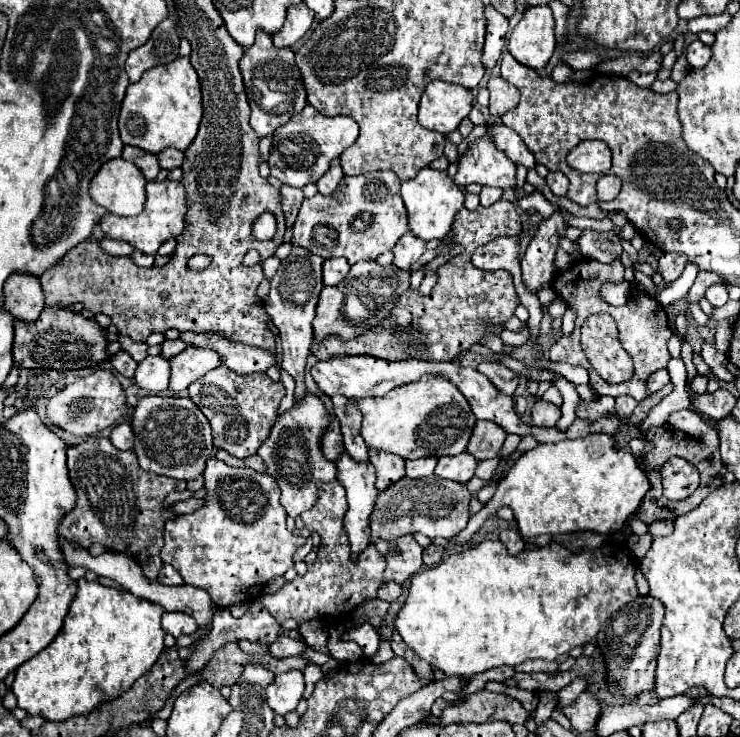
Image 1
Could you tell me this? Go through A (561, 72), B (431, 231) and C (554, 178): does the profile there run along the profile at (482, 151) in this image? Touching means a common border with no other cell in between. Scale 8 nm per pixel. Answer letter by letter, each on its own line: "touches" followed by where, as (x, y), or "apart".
A: apart
B: touches (457, 184)
C: apart

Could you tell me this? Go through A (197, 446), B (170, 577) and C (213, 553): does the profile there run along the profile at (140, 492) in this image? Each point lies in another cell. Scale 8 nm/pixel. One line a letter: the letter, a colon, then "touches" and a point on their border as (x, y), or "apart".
A: touches (154, 472)
B: touches (158, 571)
C: touches (163, 537)

